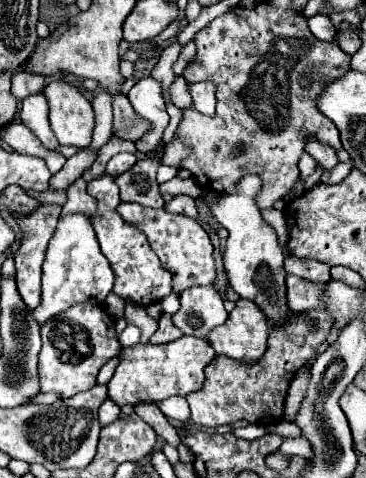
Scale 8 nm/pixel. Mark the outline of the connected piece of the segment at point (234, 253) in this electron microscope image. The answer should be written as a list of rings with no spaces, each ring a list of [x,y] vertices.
[[[248,174],[236,182],[234,192],[212,194],[204,190],[198,200],[202,200],[208,206],[214,220],[228,230],[224,266],[232,288],[240,298],[250,298],[258,306],[262,306],[262,310],[266,312],[272,324],[280,324],[292,314],[292,310],[286,304],[284,250],[278,246],[278,236],[274,228],[268,222],[264,222],[262,212],[256,204],[256,196],[260,194],[260,188],[262,188],[262,178],[258,178],[258,174]]]

